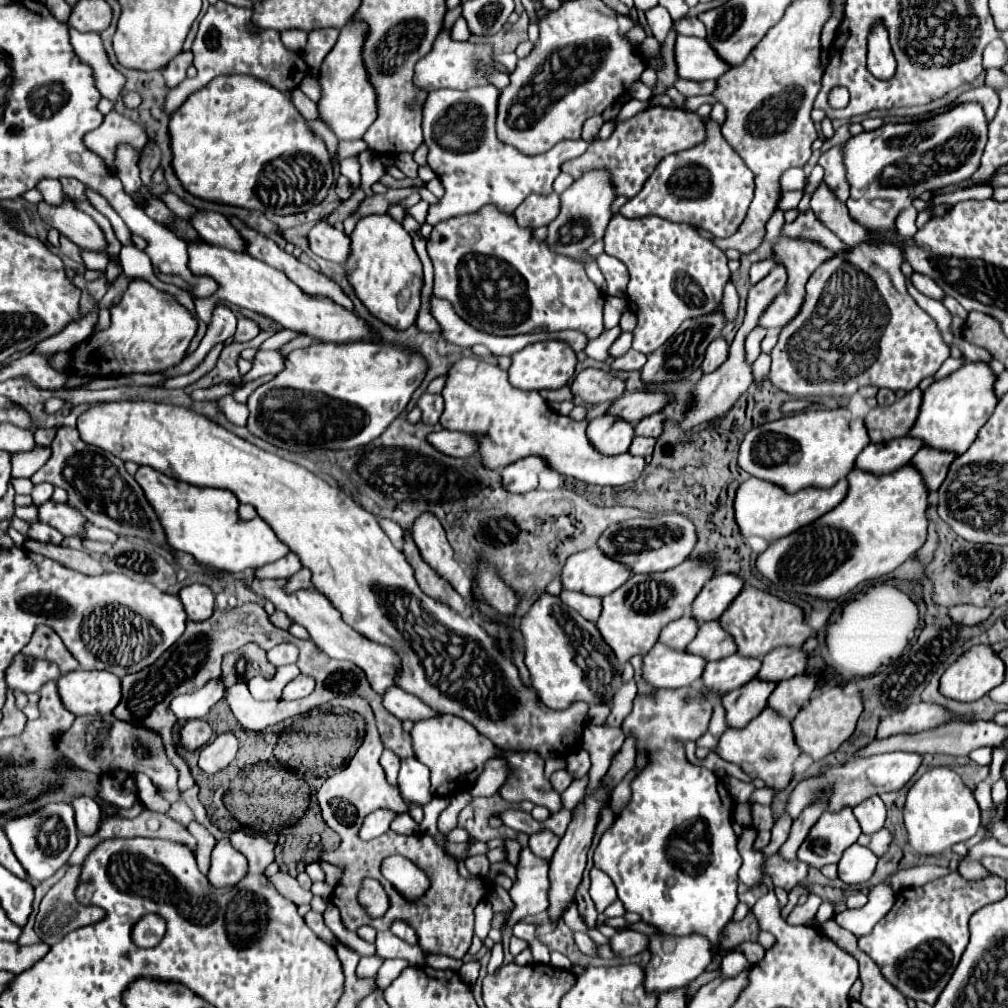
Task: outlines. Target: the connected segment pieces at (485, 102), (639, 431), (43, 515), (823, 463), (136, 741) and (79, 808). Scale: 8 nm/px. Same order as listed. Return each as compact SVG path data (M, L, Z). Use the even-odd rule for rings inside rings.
M493 85L471 87L471 89L465 89L465 91L439 89L439 91L427 95L427 101L423 105L423 137L425 137L425 143L429 147L427 163L439 175L439 179L445 187L443 199L437 205L429 207L429 215L427 215L429 225L437 225L439 221L445 221L445 219L451 219L451 217L457 217L457 215L477 213L483 205L495 205L503 213L513 213L525 201L525 197L529 197L531 193L535 193L535 195L553 193L551 185L553 185L555 177L561 173L561 169L559 169L561 163L575 159L575 157L585 153L589 143L583 141L583 139L561 141L551 149L551 155L533 155L533 157L519 153L515 147L503 145L495 137L497 97L499 97L499 91Z
M661 413L645 417L643 421L635 423L635 435L637 437L659 437L661 435L661 423L663 423Z
M45 501L39 507L39 521L49 523L63 535L77 535L79 531L83 531L83 525L87 519L83 515L75 513L75 509L71 509L65 503L59 505L53 501Z
M805 409L793 415L787 415L777 421L769 421L763 425L753 427L741 447L739 447L739 467L747 471L751 477L769 481L773 485L779 485L787 493L795 493L805 487L831 487L839 479L845 479L845 475L853 469L855 457L863 451L863 447L869 443L867 429L863 425L863 419L857 419L851 415L849 409Z
M85 715L77 717L75 723L63 737L59 737L59 749L71 757L81 769L89 773L105 773L105 771L127 771L127 773L145 773L157 787L157 793L169 801L175 803L181 793L177 789L177 771L167 761L163 743L155 733L147 733L143 727L133 727L125 721L115 719L113 715Z
M79 797L73 801L75 809L75 821L81 835L95 835L101 823L101 809L99 805L89 797Z

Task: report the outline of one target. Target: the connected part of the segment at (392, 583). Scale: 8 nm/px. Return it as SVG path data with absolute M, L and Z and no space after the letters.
M111 401L83 413L77 427L85 443L111 451L123 461L149 465L167 477L191 485L229 489L235 493L239 503L253 505L275 535L301 559L301 565L313 573L313 587L333 603L343 621L369 641L387 645L399 655L401 665L399 675L395 675L395 685L419 697L425 705L431 705L433 711L451 713L469 721L481 735L491 739L501 749L535 751L545 761L567 757L571 751L581 747L589 703L575 701L563 711L553 711L543 705L537 691L521 681L511 657L499 649L499 639L489 635L487 629L471 617L463 617L447 603L425 595L413 575L411 565L405 561L401 549L389 541L375 515L365 511L339 487L329 485L325 479L297 463L285 461L275 453L267 453L251 445L249 441L225 431L207 417L185 407L153 401Z

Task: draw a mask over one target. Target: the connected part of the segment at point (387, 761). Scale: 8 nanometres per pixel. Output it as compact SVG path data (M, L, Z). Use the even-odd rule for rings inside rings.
M383 753L381 755L381 767L385 769L385 775L387 775L387 781L391 785L397 787L397 773L399 773L399 757L395 757L393 753Z

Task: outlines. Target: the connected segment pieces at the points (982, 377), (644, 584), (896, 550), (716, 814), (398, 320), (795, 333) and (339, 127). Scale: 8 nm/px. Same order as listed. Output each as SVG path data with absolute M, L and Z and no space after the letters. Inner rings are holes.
M969 363L959 367L955 373L941 381L933 381L923 391L923 401L919 409L919 417L909 431L909 437L917 437L923 441L925 447L951 451L955 455L963 455L971 443L975 441L979 429L991 417L997 397L993 393L995 375L987 363Z
M685 561L665 573L633 575L631 579L625 581L623 587L605 595L603 597L603 611L601 611L595 625L597 625L603 641L615 653L617 661L627 663L633 655L647 653L657 643L659 631L667 623L683 617L689 611L691 601L697 597L701 587L711 579L711 575L713 573L711 573L711 569L707 569L707 565ZM651 585L659 585L659 591L649 593Z
M905 465L893 473L875 477L871 473L853 469L847 475L847 483L849 491L835 509L831 509L811 525L791 533L789 537L769 543L769 547L755 561L755 567L763 577L767 577L775 585L781 583L781 587L789 593L803 593L829 601L847 595L863 581L885 577L887 573L895 571L905 559L915 555L915 551L925 543L927 535L927 489L921 481L919 471L915 471L915 467L911 465Z
M699 683L679 689L657 689L649 695L635 697L633 709L625 717L621 729L627 737L635 737L637 751L647 755L647 765L631 781L631 801L603 833L593 861L597 869L611 877L625 911L639 913L641 921L657 927L661 933L703 933L717 943L721 929L733 917L737 905L737 871L741 867L741 857L737 851L737 835L731 827L733 797L713 771L689 763L685 755L685 743L697 741L707 733L711 715L713 705L701 693Z
M367 215L357 221L353 233L351 233L351 257L345 263L347 279L355 287L357 297L365 303L365 307L379 317L381 321L393 325L395 329L403 331L411 327L417 319L417 311L421 305L421 287L423 287L423 265L413 249L411 235L403 229L399 221L395 221L391 215Z
M867 241L819 265L807 281L807 293L799 313L781 327L779 341L771 351L771 383L793 397L851 397L865 385L911 391L921 379L931 377L951 351L935 319L907 293L907 277L901 273L901 263L903 243Z
M349 23L347 27L343 27L335 47L327 53L325 61L321 63L317 77L321 87L321 99L317 101L319 117L327 123L327 127L335 133L339 141L361 139L377 117L375 91L367 81L367 71L363 69L363 61L361 61L361 47L365 33L367 29L361 23Z

